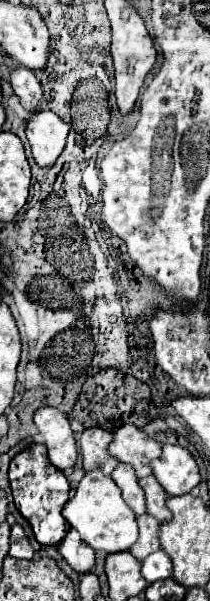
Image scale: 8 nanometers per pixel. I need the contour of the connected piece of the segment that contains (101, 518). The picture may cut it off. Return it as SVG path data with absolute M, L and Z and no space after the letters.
M90 471L82 477L76 495L66 503L62 515L70 523L70 527L82 535L82 541L94 547L94 551L106 551L106 553L126 551L130 549L134 539L138 539L136 515L124 503L120 489L112 481L112 477L104 475L102 471Z

